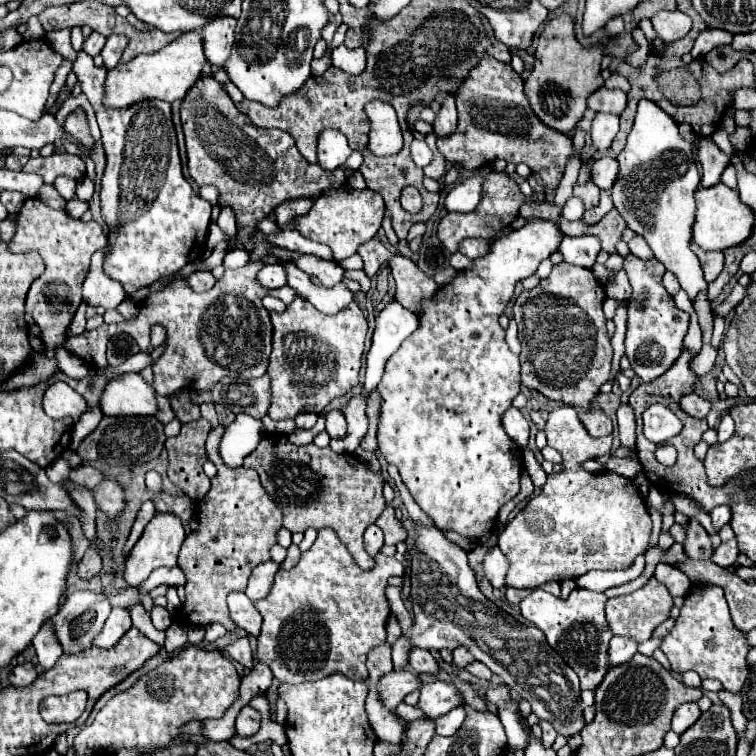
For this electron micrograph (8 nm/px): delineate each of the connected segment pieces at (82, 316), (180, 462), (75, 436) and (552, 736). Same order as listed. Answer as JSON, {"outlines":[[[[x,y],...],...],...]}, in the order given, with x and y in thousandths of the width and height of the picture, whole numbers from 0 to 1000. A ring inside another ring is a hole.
{"outlines":[[[[108,399],[97,418],[94,430],[89,438],[89,447],[93,447],[98,443],[104,443],[112,438],[115,425],[115,409],[116,403]]],[[[265,552],[262,557],[241,562],[238,575],[220,583],[222,597],[222,631],[238,644],[254,663],[265,663],[278,649],[278,634],[270,628],[267,615],[272,610],[272,578],[278,560]]],[[[132,538],[116,541],[116,544],[108,549],[108,554],[103,554],[103,560],[101,560],[98,567],[95,567],[95,583],[93,583],[93,594],[95,594],[95,597],[101,597],[103,589],[106,589],[106,583],[130,565],[132,554],[135,554]]],[[[712,954],[712,959],[717,962],[717,985],[720,985],[720,988],[730,988],[730,983],[735,980],[735,967],[733,967],[733,962],[730,962],[728,956],[722,956],[722,954]]]]}

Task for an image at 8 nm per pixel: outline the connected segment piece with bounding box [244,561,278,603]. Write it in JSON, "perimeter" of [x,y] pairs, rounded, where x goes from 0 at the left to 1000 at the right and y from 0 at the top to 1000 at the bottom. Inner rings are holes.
{"perimeter":[[[352,742],[352,745],[344,745],[336,750],[331,769],[328,769],[328,776],[323,782],[333,798],[339,798],[341,792],[349,792],[354,787],[357,776],[362,771],[365,755],[368,755],[368,747],[362,742]]]}

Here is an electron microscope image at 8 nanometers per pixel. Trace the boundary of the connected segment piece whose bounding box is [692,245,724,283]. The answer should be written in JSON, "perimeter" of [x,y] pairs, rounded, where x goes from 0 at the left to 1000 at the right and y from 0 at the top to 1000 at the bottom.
{"perimeter":[[[915,324],[915,332],[918,332],[921,340],[926,343],[926,351],[929,351],[929,356],[931,356],[934,372],[942,374],[942,372],[952,364],[952,358],[955,358],[955,353],[958,353],[958,337],[955,337],[955,335],[929,332],[929,329],[923,329],[923,324]]]}

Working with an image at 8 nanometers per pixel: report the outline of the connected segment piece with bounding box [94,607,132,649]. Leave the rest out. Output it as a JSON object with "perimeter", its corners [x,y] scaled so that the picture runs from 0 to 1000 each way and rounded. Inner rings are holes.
{"perimeter":[[[148,806],[146,816],[140,819],[138,824],[138,832],[135,837],[130,837],[124,843],[124,856],[132,856],[132,858],[143,858],[143,856],[151,856],[159,843],[175,829],[175,819],[172,819],[172,811],[167,806]]]}

